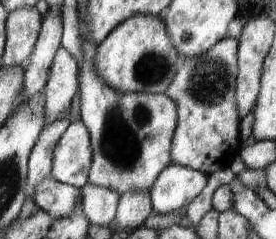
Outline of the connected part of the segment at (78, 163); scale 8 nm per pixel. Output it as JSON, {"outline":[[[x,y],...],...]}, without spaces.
{"outline":[[[82,120],[72,122],[54,148],[50,176],[80,190],[88,183],[92,163],[93,148],[89,129]]]}

